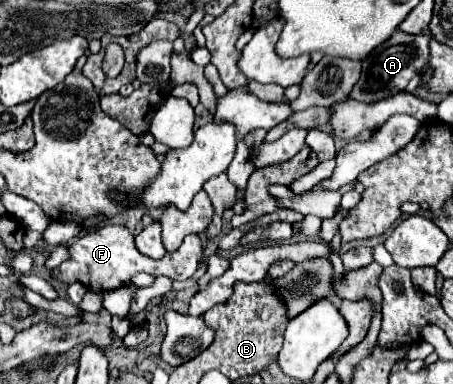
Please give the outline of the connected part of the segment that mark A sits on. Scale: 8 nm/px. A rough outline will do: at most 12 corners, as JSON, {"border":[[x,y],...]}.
{"border":[[397,30],[365,58],[349,98],[405,90],[429,60],[431,32]]}

